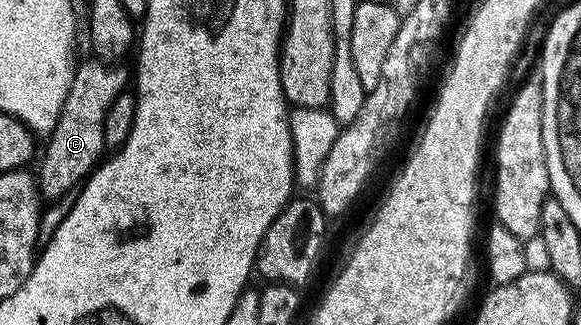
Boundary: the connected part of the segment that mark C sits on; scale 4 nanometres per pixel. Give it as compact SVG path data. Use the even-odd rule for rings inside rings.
M89 59L83 64L81 61L74 69L68 98L64 98L64 106L60 106L60 118L56 118L56 126L48 133L47 140L50 141L46 144L46 153L42 156L42 165L36 169L37 191L46 202L56 201L75 191L98 167L107 151L104 144L105 115L113 100L128 88L121 63Z

